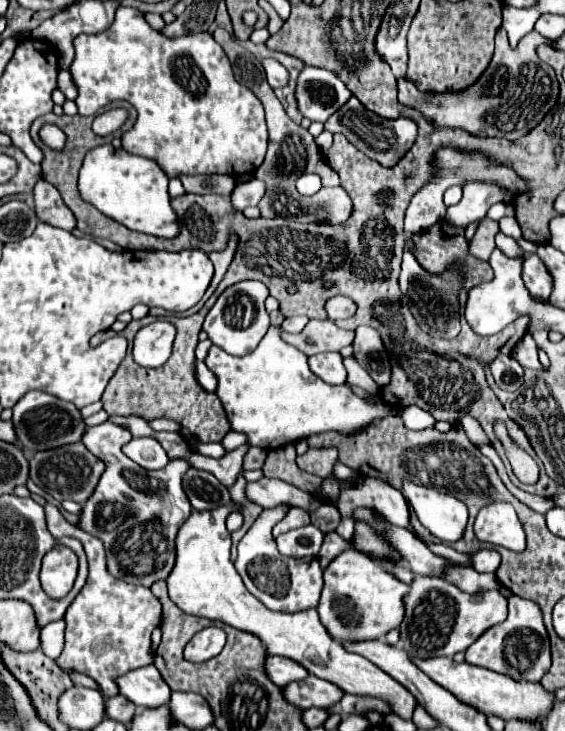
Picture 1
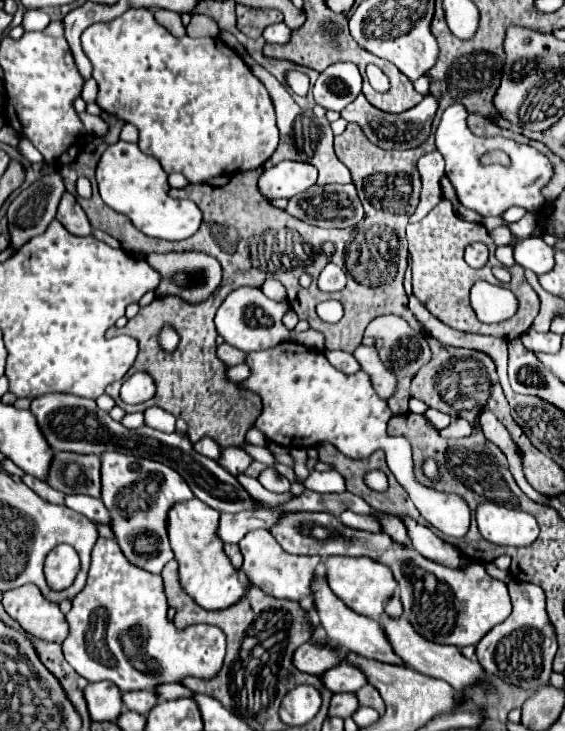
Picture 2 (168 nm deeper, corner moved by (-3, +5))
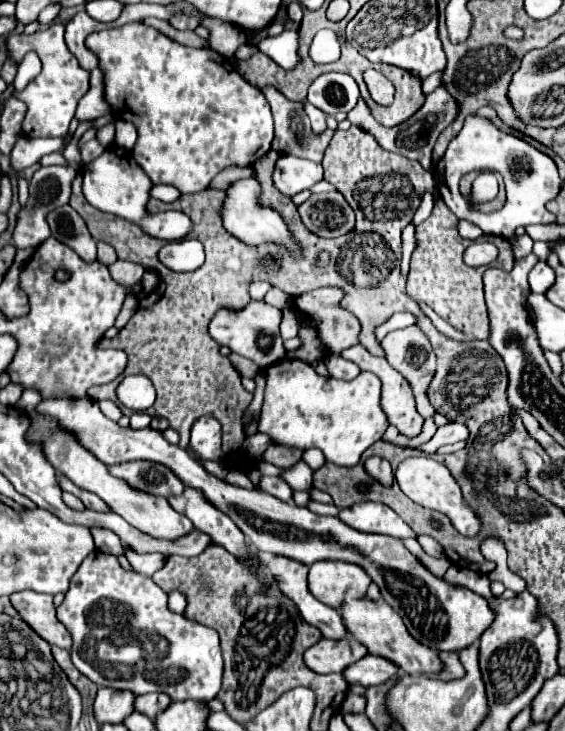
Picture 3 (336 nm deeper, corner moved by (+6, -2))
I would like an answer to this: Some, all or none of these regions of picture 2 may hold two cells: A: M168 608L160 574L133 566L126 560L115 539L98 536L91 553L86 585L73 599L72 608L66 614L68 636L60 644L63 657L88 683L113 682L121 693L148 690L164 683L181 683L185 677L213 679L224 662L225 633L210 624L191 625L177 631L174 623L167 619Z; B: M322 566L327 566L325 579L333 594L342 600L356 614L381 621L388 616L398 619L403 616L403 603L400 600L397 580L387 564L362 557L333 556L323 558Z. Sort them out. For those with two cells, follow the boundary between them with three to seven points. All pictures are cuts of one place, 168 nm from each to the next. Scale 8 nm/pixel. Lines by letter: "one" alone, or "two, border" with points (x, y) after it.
A: one
B: two, border (397, 589), (384, 604), (384, 613), (386, 615)

